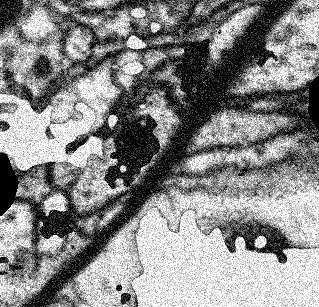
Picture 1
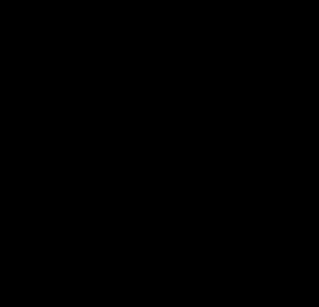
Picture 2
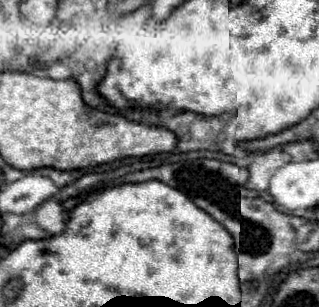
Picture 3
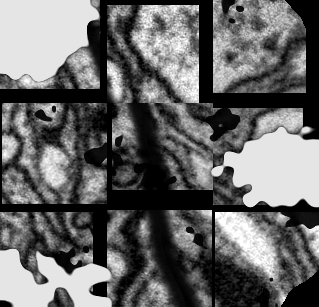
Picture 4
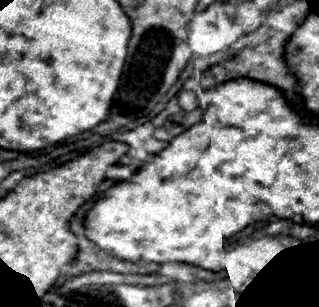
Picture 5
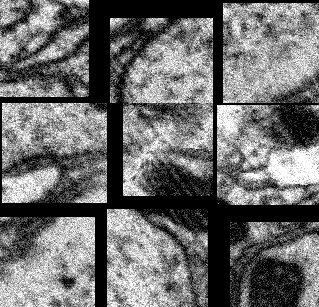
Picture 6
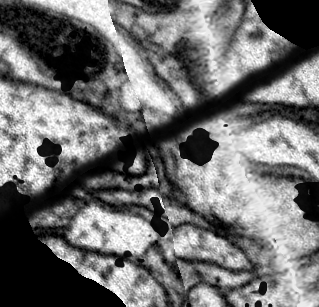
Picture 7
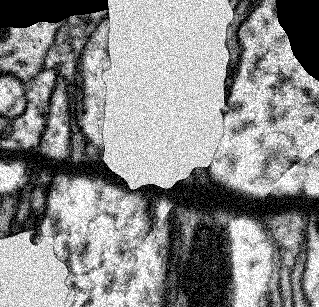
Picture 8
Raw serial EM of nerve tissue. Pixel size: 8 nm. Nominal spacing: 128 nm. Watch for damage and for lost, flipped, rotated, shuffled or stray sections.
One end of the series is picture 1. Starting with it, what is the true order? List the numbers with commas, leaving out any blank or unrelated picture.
1, 4, 7, 8, 6, 3, 5

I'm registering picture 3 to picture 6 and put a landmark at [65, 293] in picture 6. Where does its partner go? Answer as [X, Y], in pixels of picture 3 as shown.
[113, 268]

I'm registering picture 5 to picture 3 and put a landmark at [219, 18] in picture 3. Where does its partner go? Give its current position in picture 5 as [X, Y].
[225, 198]

